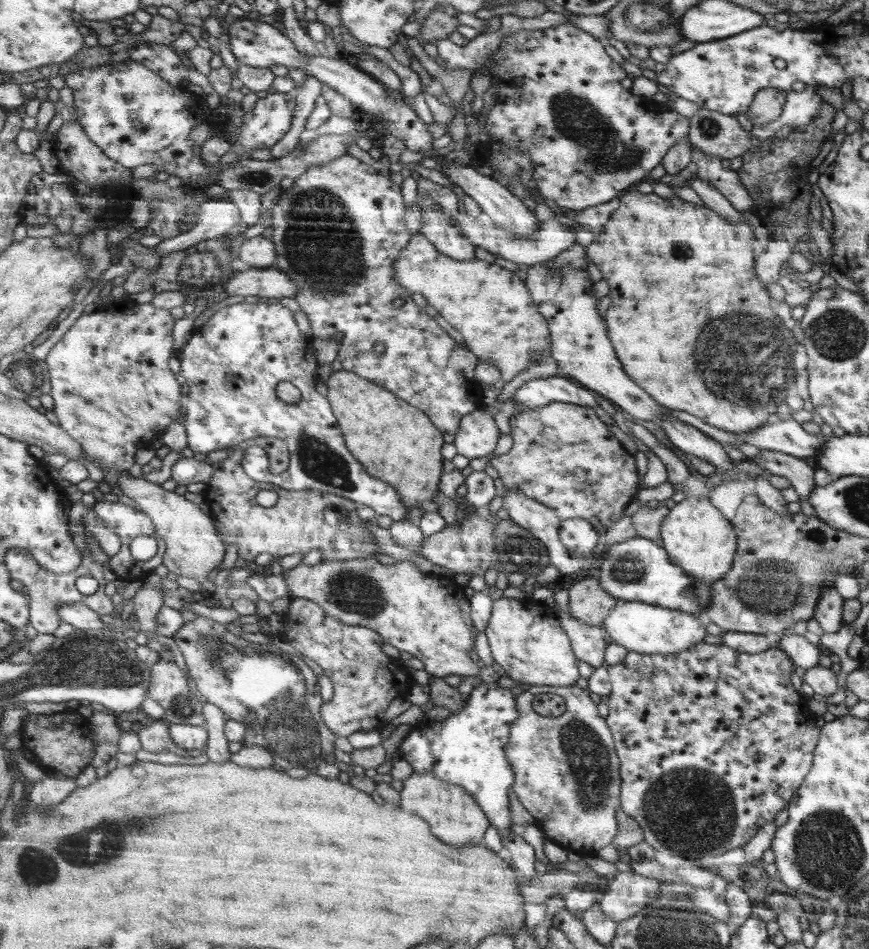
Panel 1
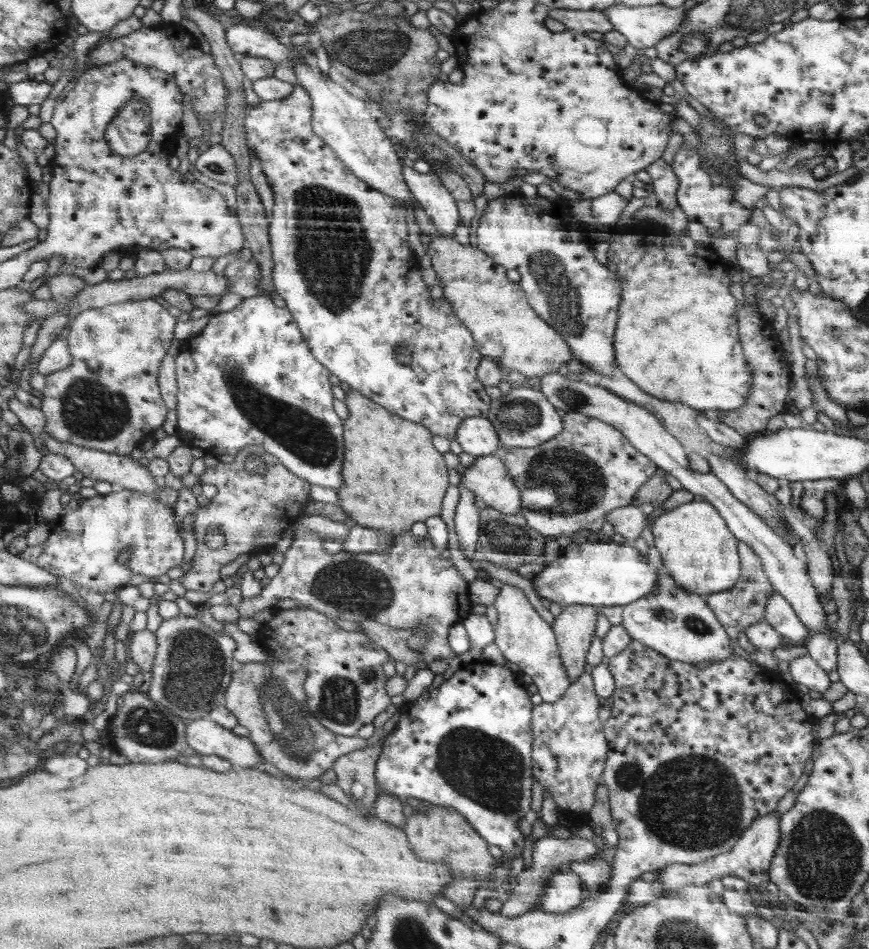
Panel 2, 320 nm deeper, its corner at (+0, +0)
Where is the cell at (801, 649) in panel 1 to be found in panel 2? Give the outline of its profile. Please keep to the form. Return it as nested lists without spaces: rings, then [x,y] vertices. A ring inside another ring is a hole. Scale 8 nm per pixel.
[[[777,592],[769,598],[764,621],[782,636],[787,645],[803,646],[811,635],[809,628],[798,619],[797,612]]]

